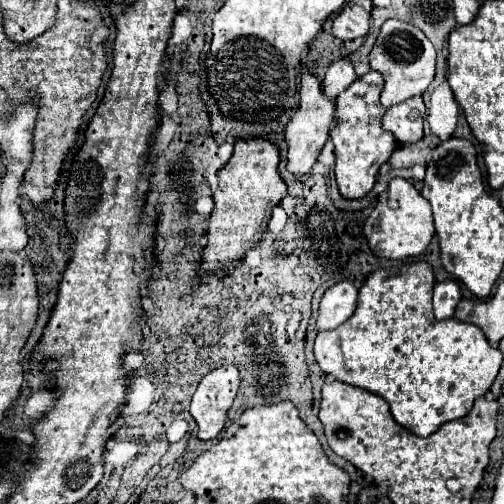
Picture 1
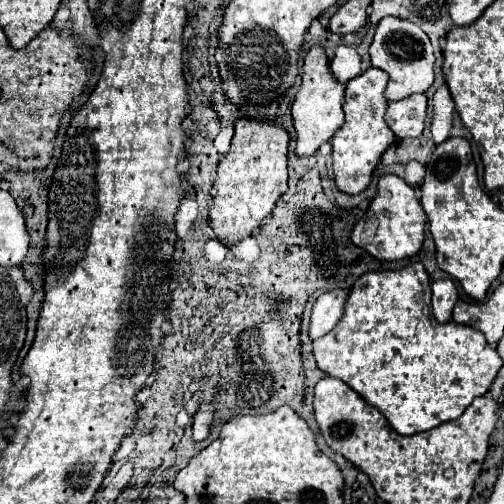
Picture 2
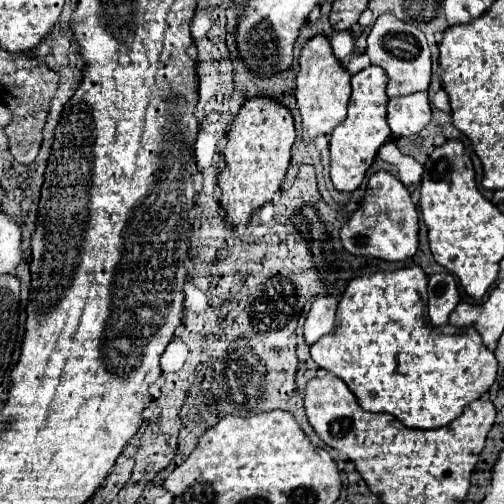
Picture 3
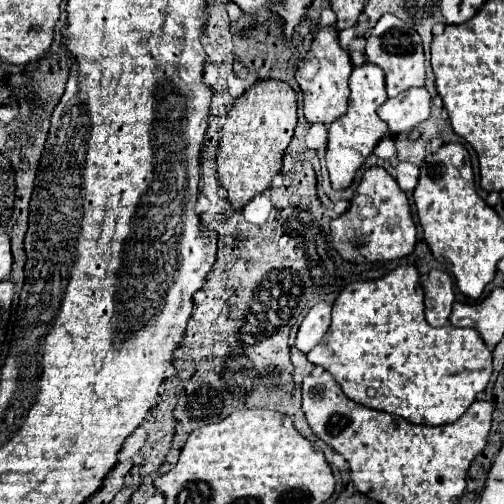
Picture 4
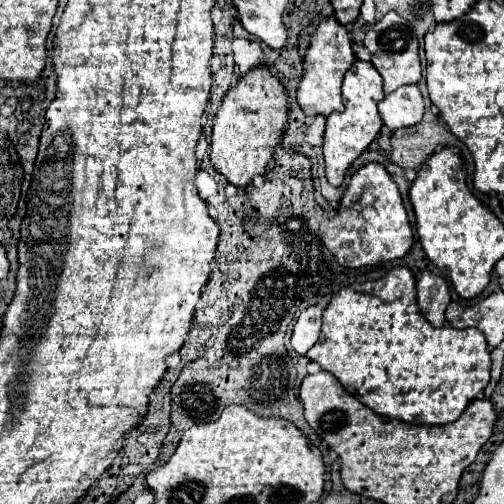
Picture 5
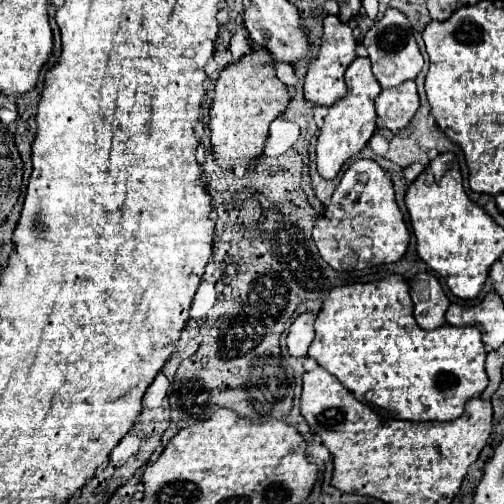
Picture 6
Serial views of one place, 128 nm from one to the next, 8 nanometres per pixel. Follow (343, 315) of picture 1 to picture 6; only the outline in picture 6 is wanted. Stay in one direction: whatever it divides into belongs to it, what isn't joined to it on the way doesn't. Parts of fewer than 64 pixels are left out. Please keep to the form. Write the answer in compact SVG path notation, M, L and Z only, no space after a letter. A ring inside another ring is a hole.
M304 312L292 322L288 338L286 338L286 346L288 346L290 356L304 356L306 354L308 346L314 340L312 324L314 324L314 314L312 312Z

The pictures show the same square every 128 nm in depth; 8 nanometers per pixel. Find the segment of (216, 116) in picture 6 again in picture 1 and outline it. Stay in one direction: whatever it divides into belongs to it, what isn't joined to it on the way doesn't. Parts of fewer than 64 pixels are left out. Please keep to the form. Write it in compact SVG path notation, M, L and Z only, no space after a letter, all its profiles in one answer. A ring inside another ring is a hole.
M238 138L234 144L232 158L228 160L226 166L218 170L218 188L214 192L214 210L208 220L208 244L204 248L202 256L202 270L212 270L214 274L222 276L224 270L240 260L246 250L250 250L266 232L268 220L272 216L272 208L286 196L286 184L282 176L278 174L278 164L280 164L280 152L276 144L272 144L266 138Z

